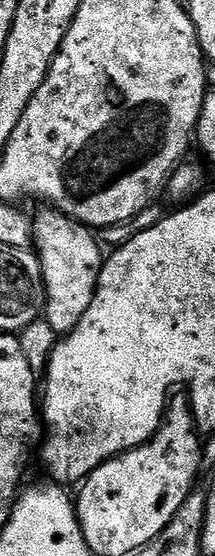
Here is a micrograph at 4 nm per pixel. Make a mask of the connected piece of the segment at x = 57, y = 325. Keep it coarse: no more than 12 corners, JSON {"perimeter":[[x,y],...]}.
{"perimeter":[[56,210],[33,220],[43,319],[67,334],[97,293],[102,245]]}

